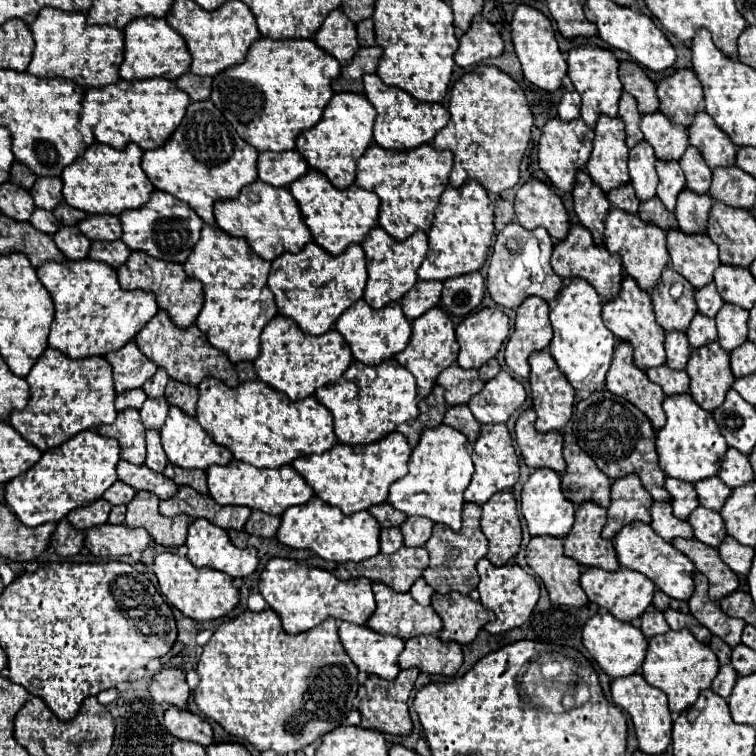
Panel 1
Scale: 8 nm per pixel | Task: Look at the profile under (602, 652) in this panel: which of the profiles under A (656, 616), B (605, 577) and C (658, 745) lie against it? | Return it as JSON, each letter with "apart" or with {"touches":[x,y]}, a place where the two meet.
{"A":{"touches":[643,634]},"B":{"touches":[615,616]},"C":{"touches":[626,675]}}

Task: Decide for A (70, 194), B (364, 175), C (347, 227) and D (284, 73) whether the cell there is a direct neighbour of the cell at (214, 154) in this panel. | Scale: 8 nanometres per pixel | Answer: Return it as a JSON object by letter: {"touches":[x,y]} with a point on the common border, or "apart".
{"A":{"touches":[146,173]},"B":"apart","C":"apart","D":{"touches":[233,126]}}

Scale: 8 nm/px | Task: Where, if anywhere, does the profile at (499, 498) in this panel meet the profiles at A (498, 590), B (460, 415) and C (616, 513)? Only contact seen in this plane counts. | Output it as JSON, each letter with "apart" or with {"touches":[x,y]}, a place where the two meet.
{"A":{"touches":[496,564]},"B":"apart","C":"apart"}

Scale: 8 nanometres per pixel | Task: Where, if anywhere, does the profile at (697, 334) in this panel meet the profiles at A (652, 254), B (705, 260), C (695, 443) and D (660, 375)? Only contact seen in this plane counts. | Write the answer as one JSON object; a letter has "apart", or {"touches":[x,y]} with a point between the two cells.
{"A":"apart","B":"apart","C":"apart","D":"apart"}

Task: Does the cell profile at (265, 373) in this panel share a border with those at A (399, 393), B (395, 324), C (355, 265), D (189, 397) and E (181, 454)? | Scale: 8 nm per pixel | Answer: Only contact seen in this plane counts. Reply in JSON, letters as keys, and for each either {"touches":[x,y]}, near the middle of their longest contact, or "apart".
{"A":{"touches":[336,379]},"B":{"touches":[345,341]},"C":{"touches":[300,326]},"D":"apart","E":"apart"}

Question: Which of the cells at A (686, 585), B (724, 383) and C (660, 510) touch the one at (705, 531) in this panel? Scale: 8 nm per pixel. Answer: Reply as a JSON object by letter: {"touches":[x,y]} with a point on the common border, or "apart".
{"A":"apart","B":"apart","C":{"touches":[691,526]}}

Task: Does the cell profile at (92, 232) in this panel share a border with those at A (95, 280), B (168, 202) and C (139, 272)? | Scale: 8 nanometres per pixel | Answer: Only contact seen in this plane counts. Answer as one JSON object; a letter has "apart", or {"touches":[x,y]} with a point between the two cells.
{"A":"apart","B":{"touches":[121,226]},"C":"apart"}

